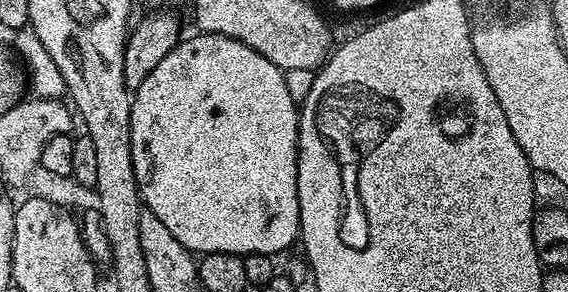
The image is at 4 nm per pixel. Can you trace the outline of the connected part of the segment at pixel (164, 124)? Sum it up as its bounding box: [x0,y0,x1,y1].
[130,33,300,257]

